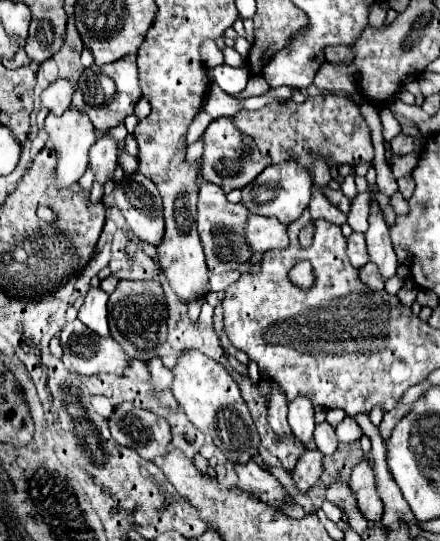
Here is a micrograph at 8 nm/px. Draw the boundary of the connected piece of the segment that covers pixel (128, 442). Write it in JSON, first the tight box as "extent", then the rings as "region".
{"extent":[108,402,170,460],"region":[[[122,402],[108,418],[112,438],[126,448],[136,450],[142,458],[154,460],[168,452],[170,426],[164,418]]]}

